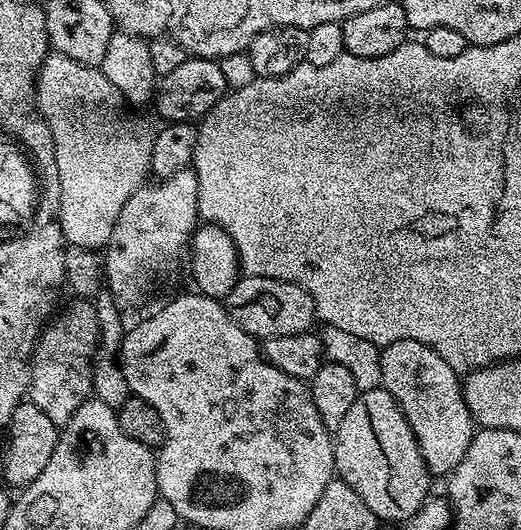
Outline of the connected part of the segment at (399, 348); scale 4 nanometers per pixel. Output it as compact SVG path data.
M400 339L381 350L381 388L396 399L400 411L408 419L416 435L416 443L431 474L449 475L464 459L464 451L472 443L476 432L474 416L468 411L462 394L462 381L432 347L416 343L416 339Z

